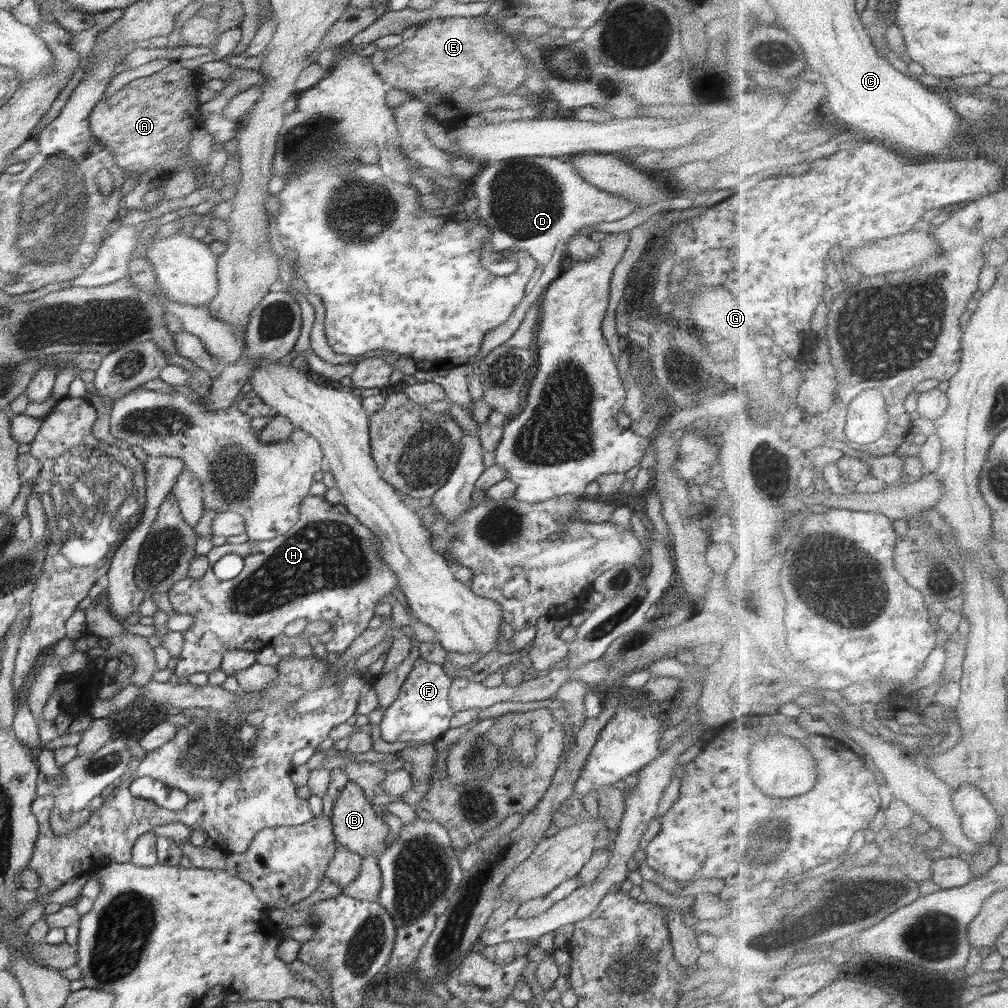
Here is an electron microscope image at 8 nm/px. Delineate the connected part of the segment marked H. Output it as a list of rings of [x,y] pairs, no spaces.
[[[308,496],[302,500],[300,507],[299,519],[296,524],[286,533],[280,536],[275,536],[272,540],[264,541],[247,541],[240,544],[225,543],[221,546],[216,546],[210,549],[207,554],[207,558],[213,565],[218,562],[226,554],[239,554],[244,560],[244,566],[242,572],[232,578],[232,580],[221,581],[214,574],[212,567],[206,570],[206,573],[200,577],[200,579],[192,579],[186,577],[184,580],[178,580],[175,584],[172,584],[172,588],[168,590],[169,601],[175,610],[176,615],[180,614],[192,614],[194,615],[194,624],[181,632],[183,635],[183,646],[180,655],[177,657],[177,664],[172,674],[176,674],[181,681],[186,681],[192,674],[198,674],[198,672],[206,672],[206,674],[212,674],[216,670],[221,670],[220,664],[222,664],[222,656],[226,654],[226,650],[246,650],[250,652],[257,652],[260,646],[264,644],[258,644],[258,642],[271,642],[272,638],[282,634],[288,624],[299,619],[304,619],[306,622],[323,621],[327,629],[334,630],[333,638],[325,644],[327,652],[330,654],[344,652],[350,643],[358,635],[362,634],[364,630],[368,629],[368,623],[372,620],[372,617],[376,612],[376,602],[382,600],[382,598],[392,597],[394,588],[399,588],[398,575],[390,569],[388,563],[382,559],[380,555],[380,539],[376,535],[372,534],[372,531],[368,530],[364,524],[360,523],[356,516],[352,515],[346,506],[342,505],[335,497],[322,497],[322,496]]]

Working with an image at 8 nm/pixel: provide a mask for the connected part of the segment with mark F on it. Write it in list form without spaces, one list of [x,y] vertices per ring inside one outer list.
[[[419,657],[407,676],[403,693],[386,710],[380,724],[382,740],[390,744],[409,742],[418,744],[410,746],[420,746],[440,739],[451,728],[452,718],[461,717],[461,713],[457,713],[449,702],[452,681],[453,678],[444,673],[443,665],[430,663]]]

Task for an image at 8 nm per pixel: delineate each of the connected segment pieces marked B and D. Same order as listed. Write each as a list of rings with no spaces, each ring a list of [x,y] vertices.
[[[349,780],[338,794],[332,808],[331,822],[337,845],[348,847],[350,851],[358,853],[362,858],[368,855],[380,856],[388,848],[384,840],[389,834],[389,826],[376,814],[374,806],[370,803],[370,796],[355,782]]]
[[[520,155],[516,159],[486,164],[482,173],[471,179],[471,185],[479,200],[476,215],[485,222],[490,232],[494,233],[488,241],[489,251],[528,251],[538,267],[526,286],[524,299],[520,300],[513,315],[502,326],[490,330],[484,336],[485,340],[478,356],[431,380],[446,391],[452,402],[463,406],[468,412],[471,412],[473,405],[472,397],[468,393],[469,373],[476,369],[479,360],[513,336],[530,307],[537,303],[547,287],[559,278],[560,261],[566,253],[567,243],[578,234],[592,230],[593,225],[622,220],[637,210],[635,202],[630,202],[630,198],[608,194],[586,182],[566,157]]]

